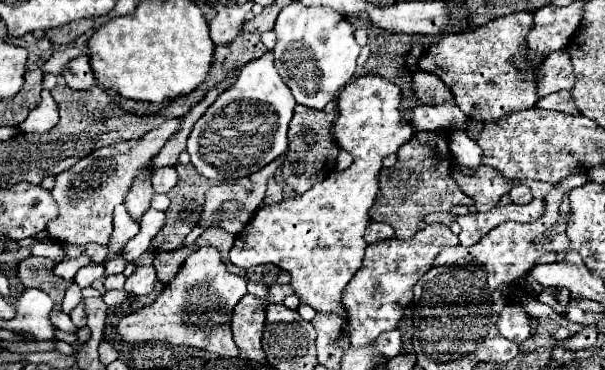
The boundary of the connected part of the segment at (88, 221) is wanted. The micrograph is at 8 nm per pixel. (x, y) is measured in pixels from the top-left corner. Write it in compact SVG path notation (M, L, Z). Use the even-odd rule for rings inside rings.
M169 118L159 128L147 132L135 140L123 140L113 146L93 150L89 156L81 158L73 168L61 172L51 190L55 202L59 204L59 218L47 226L47 232L53 240L69 244L109 244L113 230L113 208L125 200L125 192L131 188L137 174L153 156L167 144L167 140L181 128L183 118Z

